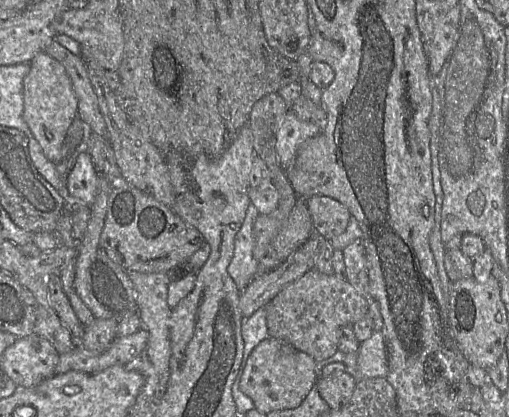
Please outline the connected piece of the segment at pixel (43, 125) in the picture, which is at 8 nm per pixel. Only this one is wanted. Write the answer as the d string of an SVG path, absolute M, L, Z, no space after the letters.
M46 52L37 53L30 61L30 71L23 81L23 119L39 142L44 155L54 164L62 158L67 130L78 117L78 99L63 65Z

